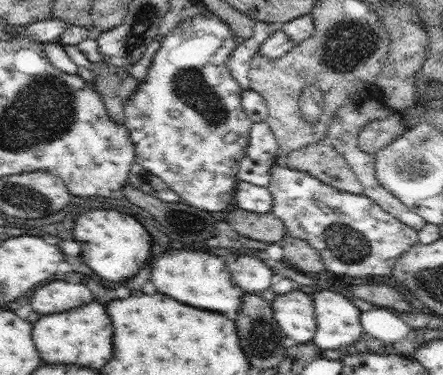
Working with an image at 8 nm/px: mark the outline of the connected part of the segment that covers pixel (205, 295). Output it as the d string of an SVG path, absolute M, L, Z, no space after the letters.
M167 249L157 259L153 259L151 283L157 291L193 307L209 309L215 313L223 313L236 321L241 307L242 297L246 294L233 280L229 268L221 255L209 255L203 251L189 249Z

